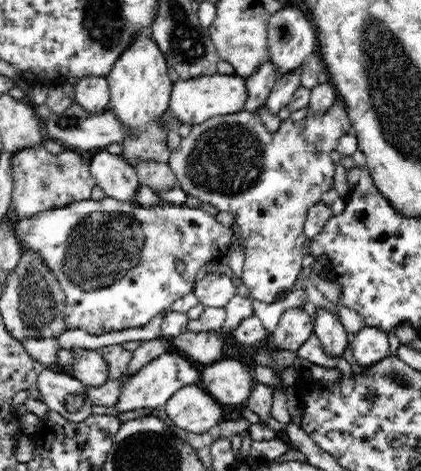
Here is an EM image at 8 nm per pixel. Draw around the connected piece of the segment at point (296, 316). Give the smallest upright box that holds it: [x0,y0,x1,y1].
[271,307,314,352]

